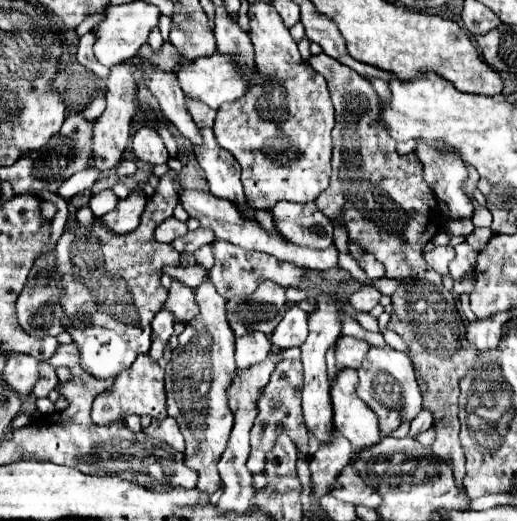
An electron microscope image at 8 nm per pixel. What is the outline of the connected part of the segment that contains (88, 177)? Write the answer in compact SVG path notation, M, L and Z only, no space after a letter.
M85 169L85 171L81 171L81 173L75 173L75 175L71 175L61 187L59 187L59 191L57 191L57 195L59 197L63 197L63 195L77 195L77 193L83 193L83 191L87 191L87 189L91 189L91 185L97 181L97 177L99 177L99 169Z

